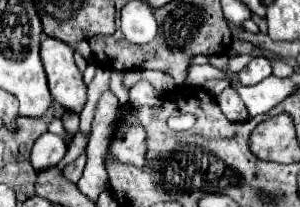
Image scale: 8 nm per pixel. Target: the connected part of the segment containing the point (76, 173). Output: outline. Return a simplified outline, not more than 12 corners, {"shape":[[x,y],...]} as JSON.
{"shape":[[82,152],[78,160],[64,166],[64,174],[70,182],[78,182],[86,154]]}

